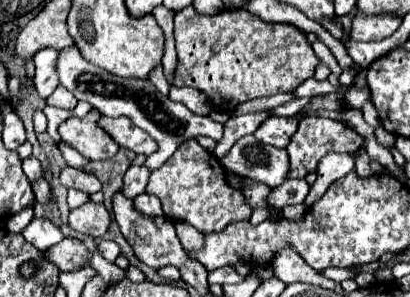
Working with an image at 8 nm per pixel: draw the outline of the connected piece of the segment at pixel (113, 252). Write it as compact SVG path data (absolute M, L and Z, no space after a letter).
M101 241L101 243L97 245L97 249L99 249L101 255L103 255L107 261L111 261L111 263L115 263L115 259L121 255L121 247L119 247L115 241Z

